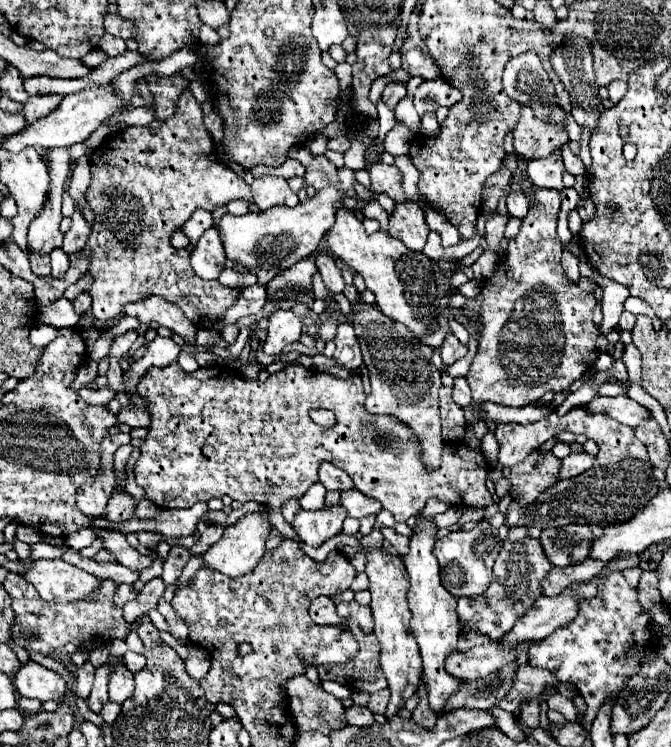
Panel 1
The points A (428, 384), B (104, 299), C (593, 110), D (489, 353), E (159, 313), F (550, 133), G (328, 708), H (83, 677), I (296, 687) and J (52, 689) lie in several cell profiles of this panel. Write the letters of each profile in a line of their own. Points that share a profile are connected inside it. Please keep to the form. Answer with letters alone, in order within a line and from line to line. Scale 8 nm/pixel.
A
B
C
D
E
F
G I
H
J

